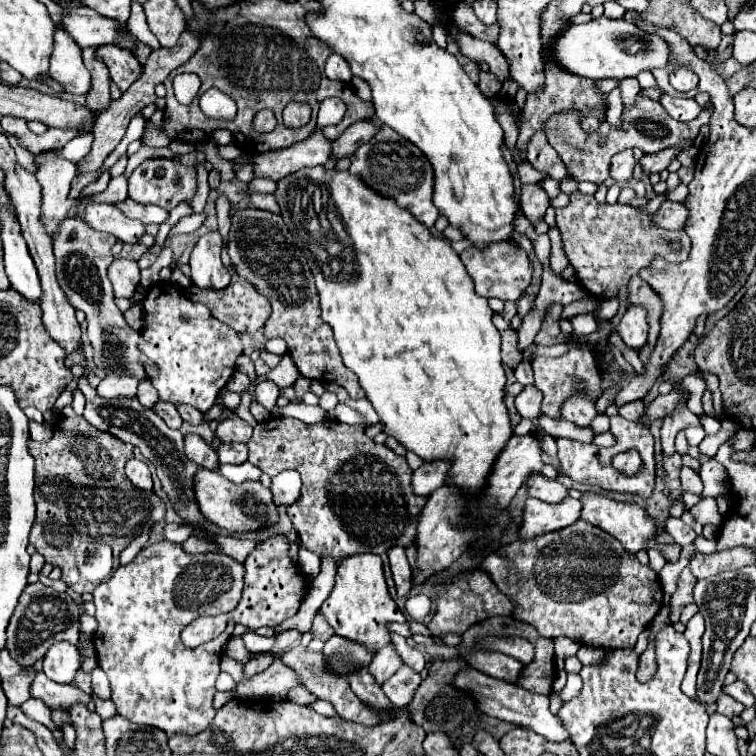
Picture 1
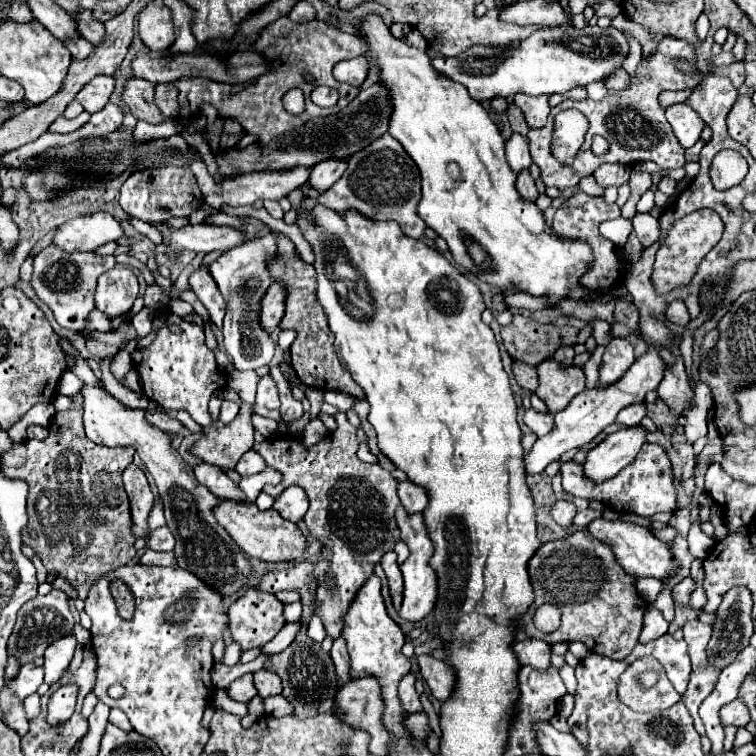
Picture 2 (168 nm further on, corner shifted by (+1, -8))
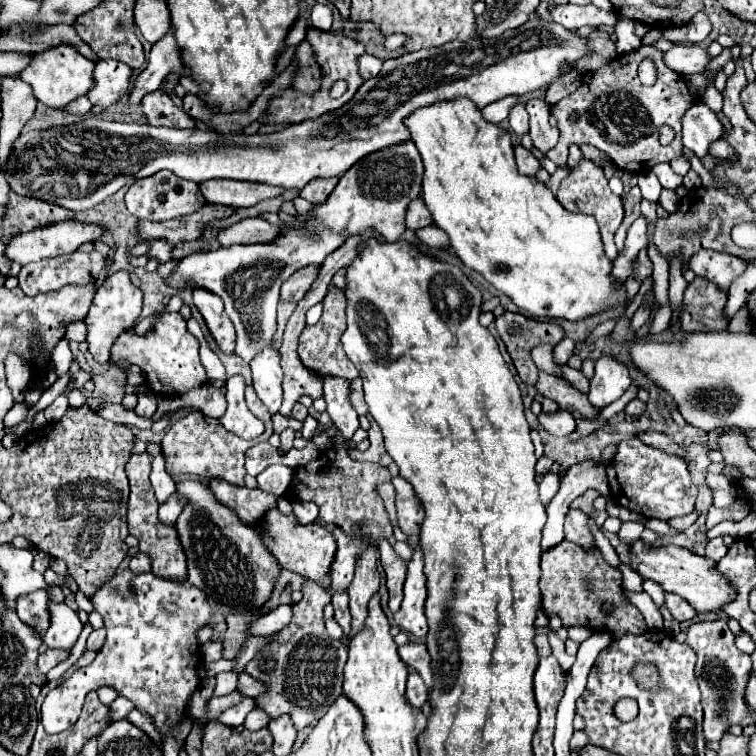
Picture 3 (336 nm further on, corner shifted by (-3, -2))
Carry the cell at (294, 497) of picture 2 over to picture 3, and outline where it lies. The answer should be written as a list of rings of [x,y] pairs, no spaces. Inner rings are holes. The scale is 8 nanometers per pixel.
[[[293,500],[293,514],[301,524],[313,524],[317,520],[317,506],[313,502],[301,502],[301,500]]]

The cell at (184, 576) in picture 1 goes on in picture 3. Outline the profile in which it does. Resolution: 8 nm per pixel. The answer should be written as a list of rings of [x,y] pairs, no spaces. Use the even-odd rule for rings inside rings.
[[[131,570],[107,580],[91,602],[105,620],[107,640],[89,666],[75,670],[67,680],[49,690],[41,706],[45,732],[57,734],[71,728],[79,718],[85,696],[101,686],[113,686],[121,696],[133,700],[137,710],[151,714],[155,726],[165,736],[185,716],[189,696],[199,686],[203,658],[195,632],[211,618],[211,604],[189,582],[173,582],[153,572],[133,574]]]

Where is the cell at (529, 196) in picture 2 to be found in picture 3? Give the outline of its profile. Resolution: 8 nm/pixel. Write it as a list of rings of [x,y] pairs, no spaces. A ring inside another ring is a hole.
[[[521,144],[515,146],[515,162],[517,162],[519,172],[525,174],[525,176],[535,176],[537,170],[541,168],[539,160],[529,150],[525,150]]]

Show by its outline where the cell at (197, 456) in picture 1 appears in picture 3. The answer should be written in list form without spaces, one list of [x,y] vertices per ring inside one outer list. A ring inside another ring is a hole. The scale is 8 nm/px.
[[[211,480],[211,492],[219,502],[225,502],[241,522],[257,528],[265,516],[265,510],[277,506],[279,497],[260,489],[237,488],[221,480]]]

